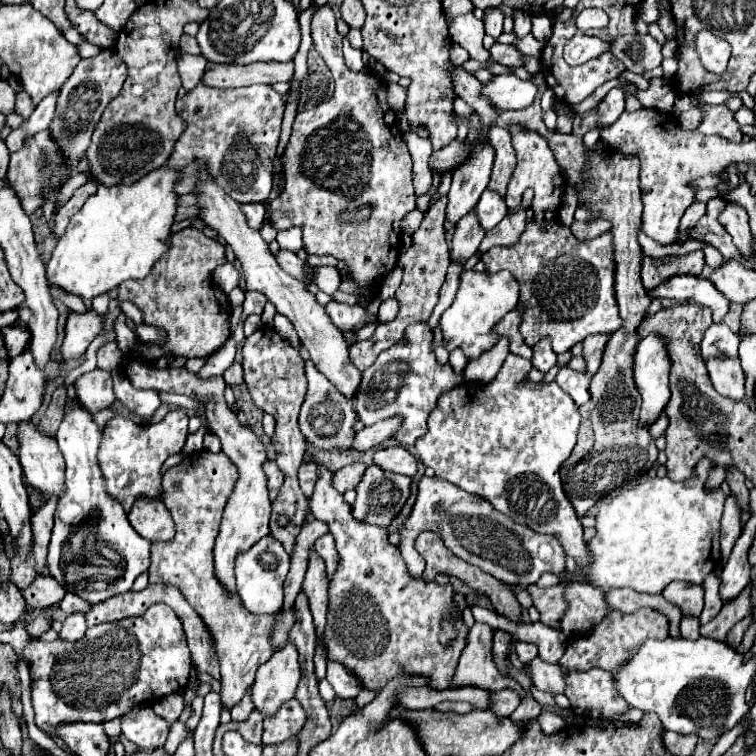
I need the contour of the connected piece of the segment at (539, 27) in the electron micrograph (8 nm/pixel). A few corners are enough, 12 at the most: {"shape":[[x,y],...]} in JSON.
{"shape":[[544,14],[532,16],[532,34],[546,42],[552,20]]}

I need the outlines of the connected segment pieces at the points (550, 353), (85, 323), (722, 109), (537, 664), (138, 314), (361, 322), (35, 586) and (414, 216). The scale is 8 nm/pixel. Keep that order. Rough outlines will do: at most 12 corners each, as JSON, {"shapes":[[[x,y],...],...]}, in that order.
{"shapes":[[[542,338],[534,348],[532,368],[546,374],[556,364],[556,354]],[[94,310],[70,314],[62,358],[82,356],[102,332],[102,316]],[[702,106],[698,132],[742,142],[743,134],[726,106]],[[534,660],[526,666],[532,684],[552,696],[564,692],[560,666]],[[119,300],[120,310],[137,325],[143,324],[141,310],[130,301]],[[380,300],[366,308],[338,302],[326,314],[340,330],[360,330],[376,320]],[[40,576],[22,596],[32,608],[50,608],[64,598],[64,586]],[[418,208],[408,212],[400,224],[402,232],[414,232],[424,214]]]}

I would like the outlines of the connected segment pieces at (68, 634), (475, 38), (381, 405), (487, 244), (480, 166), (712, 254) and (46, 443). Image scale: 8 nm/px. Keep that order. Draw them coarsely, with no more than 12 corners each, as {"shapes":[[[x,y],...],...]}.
{"shapes":[[[76,612],[64,620],[58,636],[76,642],[86,632],[86,616]],[[474,14],[448,20],[452,42],[478,62],[490,60],[482,48],[482,20]],[[428,324],[362,372],[364,426],[400,416],[392,436],[414,446],[444,390],[462,378],[438,364]],[[526,212],[506,216],[486,232],[478,252],[512,246],[524,232]],[[478,142],[454,170],[446,222],[454,226],[488,186],[492,146]],[[704,244],[706,264],[712,270],[724,264],[718,250]],[[32,420],[18,422],[26,484],[64,494],[64,456]]]}

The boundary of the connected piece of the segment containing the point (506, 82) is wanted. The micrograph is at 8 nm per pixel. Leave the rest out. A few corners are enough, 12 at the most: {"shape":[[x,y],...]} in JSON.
{"shape":[[514,74],[492,76],[482,96],[502,112],[534,102],[538,88]]}

